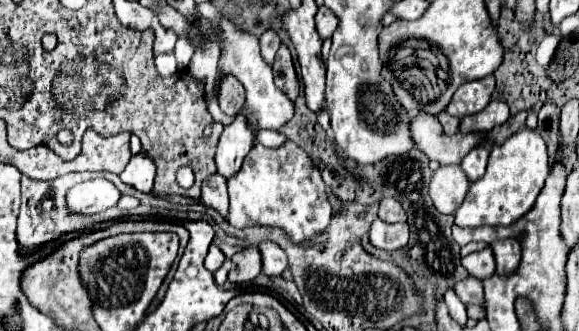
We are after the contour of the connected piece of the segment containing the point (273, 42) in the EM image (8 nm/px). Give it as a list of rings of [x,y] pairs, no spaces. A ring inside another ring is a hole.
[[[273,28],[267,30],[265,34],[261,34],[261,56],[265,58],[265,62],[273,64],[279,44],[281,44],[281,38],[277,36],[277,32]]]

